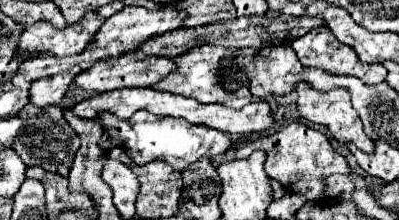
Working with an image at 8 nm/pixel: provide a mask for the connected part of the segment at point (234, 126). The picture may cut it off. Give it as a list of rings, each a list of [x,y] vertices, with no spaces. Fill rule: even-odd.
[[[114,89],[114,91],[106,91],[106,93],[100,93],[100,95],[82,99],[82,101],[72,105],[72,113],[76,113],[82,119],[94,119],[96,123],[100,123],[100,113],[104,113],[104,111],[114,113],[120,119],[130,119],[132,113],[136,113],[140,109],[150,111],[154,115],[182,117],[182,119],[190,121],[192,125],[206,125],[206,127],[212,127],[212,129],[226,131],[234,137],[240,137],[240,135],[252,133],[252,131],[266,131],[274,123],[270,107],[266,105],[266,101],[260,101],[260,99],[254,99],[252,103],[248,103],[246,107],[236,111],[236,109],[230,109],[230,107],[224,107],[224,105],[204,105],[204,103],[198,103],[192,97],[172,95],[168,91],[156,91],[156,89]]]

